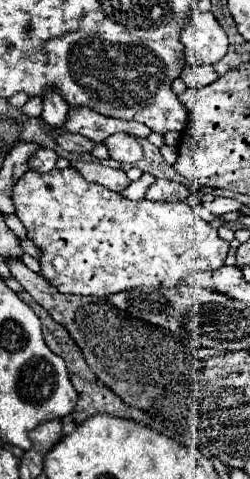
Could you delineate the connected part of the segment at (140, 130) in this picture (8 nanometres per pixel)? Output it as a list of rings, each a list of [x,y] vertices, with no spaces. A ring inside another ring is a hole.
[[[70,106],[70,112],[62,126],[62,132],[82,134],[94,142],[104,142],[114,132],[126,132],[126,134],[134,134],[134,136],[150,136],[150,128],[146,124],[108,118],[86,106]]]

